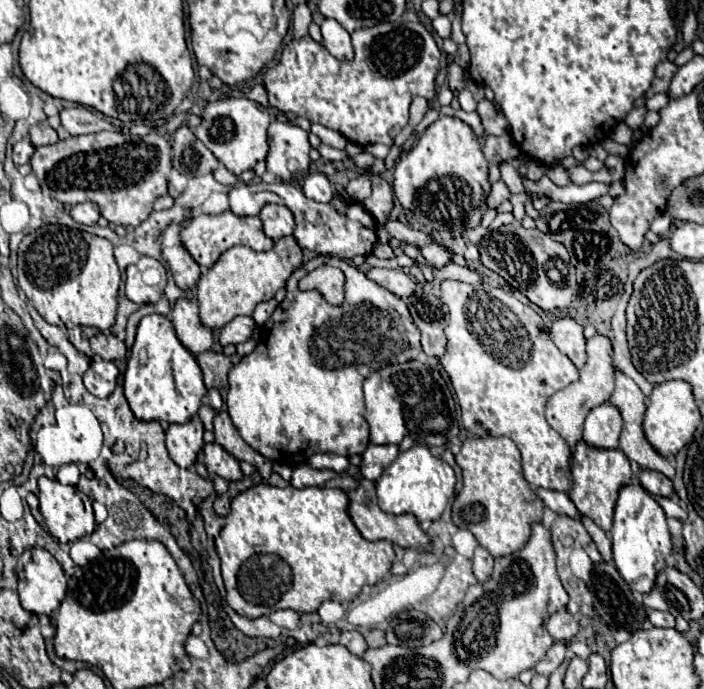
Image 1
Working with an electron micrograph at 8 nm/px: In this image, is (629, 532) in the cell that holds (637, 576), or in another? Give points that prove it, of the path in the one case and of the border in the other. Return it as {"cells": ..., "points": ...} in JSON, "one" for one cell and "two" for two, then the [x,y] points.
{"cells":"one","points":[[632,569]]}

